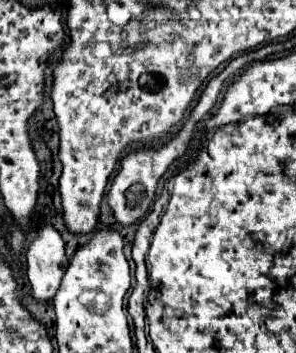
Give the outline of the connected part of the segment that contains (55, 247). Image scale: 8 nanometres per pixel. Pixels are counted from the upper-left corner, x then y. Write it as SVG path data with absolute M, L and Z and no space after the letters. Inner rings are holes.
M45 223L39 227L37 237L27 249L27 277L33 287L33 295L37 301L49 301L59 291L59 279L63 271L67 271L67 255L65 241L61 233Z

